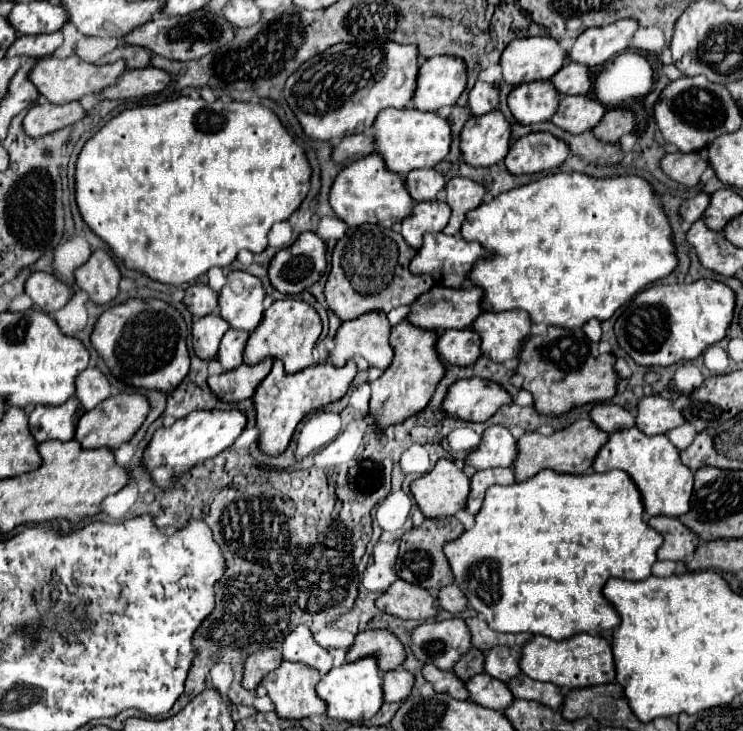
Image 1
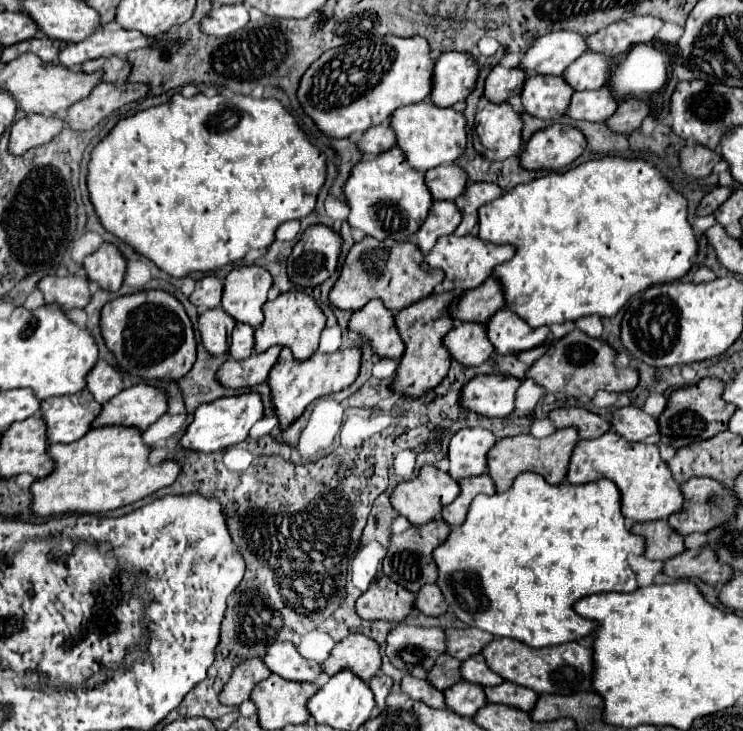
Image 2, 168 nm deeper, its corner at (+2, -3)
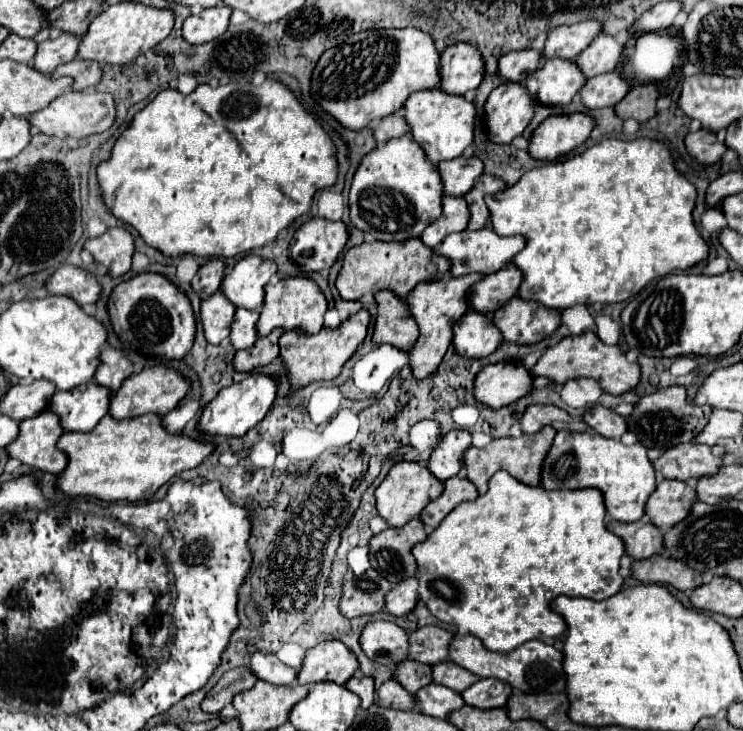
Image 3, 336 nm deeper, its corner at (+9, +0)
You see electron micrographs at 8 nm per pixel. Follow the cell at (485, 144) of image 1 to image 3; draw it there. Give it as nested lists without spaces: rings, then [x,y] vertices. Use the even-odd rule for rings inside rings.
[[[521,83],[499,85],[485,103],[487,127],[495,143],[511,143],[533,119],[533,97]]]

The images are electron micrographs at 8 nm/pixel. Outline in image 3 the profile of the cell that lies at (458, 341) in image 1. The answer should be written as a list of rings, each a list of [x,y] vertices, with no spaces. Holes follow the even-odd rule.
[[[467,311],[453,327],[453,345],[459,355],[469,359],[491,355],[501,341],[503,335],[491,323],[491,317],[477,311]]]

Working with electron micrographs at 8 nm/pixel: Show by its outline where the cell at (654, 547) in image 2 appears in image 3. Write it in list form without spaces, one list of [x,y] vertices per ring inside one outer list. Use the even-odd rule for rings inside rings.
[[[643,519],[635,521],[635,523],[617,521],[615,525],[613,525],[613,521],[609,521],[607,529],[623,539],[625,553],[633,559],[649,559],[651,555],[655,555],[661,549],[663,533],[657,531],[657,527],[653,527],[653,523],[649,523],[649,521],[647,523],[643,523]]]

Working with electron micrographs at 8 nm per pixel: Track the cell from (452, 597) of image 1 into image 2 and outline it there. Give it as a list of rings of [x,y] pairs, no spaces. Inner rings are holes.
[[[428,584],[428,586],[420,588],[420,592],[416,596],[416,608],[428,616],[440,616],[448,610],[448,604],[446,604],[440,588],[436,584]]]

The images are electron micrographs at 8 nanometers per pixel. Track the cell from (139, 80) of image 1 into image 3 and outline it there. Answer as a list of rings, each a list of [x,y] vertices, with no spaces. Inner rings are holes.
[[[65,91],[63,95],[53,99],[53,103],[49,103],[49,107],[45,107],[33,115],[27,115],[25,119],[29,121],[31,127],[35,127],[39,133],[45,133],[49,137],[83,139],[93,133],[103,133],[113,125],[115,103],[113,103],[111,95],[97,93],[97,91]]]

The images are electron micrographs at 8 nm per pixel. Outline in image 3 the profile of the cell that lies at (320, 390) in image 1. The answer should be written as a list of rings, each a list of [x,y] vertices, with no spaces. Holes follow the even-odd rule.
[[[361,309],[359,313],[345,319],[339,327],[335,327],[335,329],[323,327],[315,335],[305,335],[303,331],[297,331],[297,329],[295,331],[285,331],[283,337],[279,339],[279,347],[281,347],[281,359],[289,367],[289,379],[291,379],[293,389],[309,385],[313,381],[335,379],[341,373],[341,367],[345,365],[345,361],[363,343],[365,335],[367,335],[369,321],[371,321],[371,313],[367,309]]]

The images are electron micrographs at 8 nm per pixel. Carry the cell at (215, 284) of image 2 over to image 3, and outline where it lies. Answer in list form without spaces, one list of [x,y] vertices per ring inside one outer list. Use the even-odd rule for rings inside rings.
[[[211,259],[205,265],[201,265],[201,269],[193,277],[191,285],[197,293],[201,293],[203,297],[209,297],[221,287],[223,273],[225,273],[225,265],[221,263],[221,259]]]

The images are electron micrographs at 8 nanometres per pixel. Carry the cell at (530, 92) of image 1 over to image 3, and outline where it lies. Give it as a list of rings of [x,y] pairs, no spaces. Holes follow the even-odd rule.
[[[549,59],[525,81],[529,93],[543,105],[569,105],[587,83],[575,59]]]

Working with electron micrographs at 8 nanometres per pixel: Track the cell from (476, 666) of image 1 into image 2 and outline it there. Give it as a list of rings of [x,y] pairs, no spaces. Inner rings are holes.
[[[444,654],[444,658],[440,658],[440,662],[436,662],[436,666],[428,672],[426,676],[438,690],[448,690],[450,686],[454,686],[456,682],[462,680],[460,674],[460,660],[456,660],[450,654]]]

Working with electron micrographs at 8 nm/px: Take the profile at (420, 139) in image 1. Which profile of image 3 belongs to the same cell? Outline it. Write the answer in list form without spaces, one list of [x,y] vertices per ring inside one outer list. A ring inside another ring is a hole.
[[[427,89],[413,93],[405,103],[405,119],[411,125],[411,135],[427,153],[431,163],[441,163],[445,159],[459,157],[471,143],[475,135],[475,103],[467,101],[461,95],[445,93],[443,89]]]

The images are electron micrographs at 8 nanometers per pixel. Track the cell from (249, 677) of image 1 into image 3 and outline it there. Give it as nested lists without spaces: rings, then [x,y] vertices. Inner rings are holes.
[[[237,667],[237,669],[231,669],[227,671],[219,683],[207,693],[207,697],[203,699],[201,703],[201,709],[205,713],[219,713],[225,705],[229,705],[233,701],[233,697],[237,693],[243,693],[247,689],[251,689],[255,685],[255,679],[253,675],[249,675],[249,669],[247,667]]]

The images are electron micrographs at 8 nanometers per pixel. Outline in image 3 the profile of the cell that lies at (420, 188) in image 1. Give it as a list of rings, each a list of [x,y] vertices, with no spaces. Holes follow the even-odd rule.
[[[455,157],[439,163],[445,195],[463,197],[483,173],[483,161],[477,157]]]

